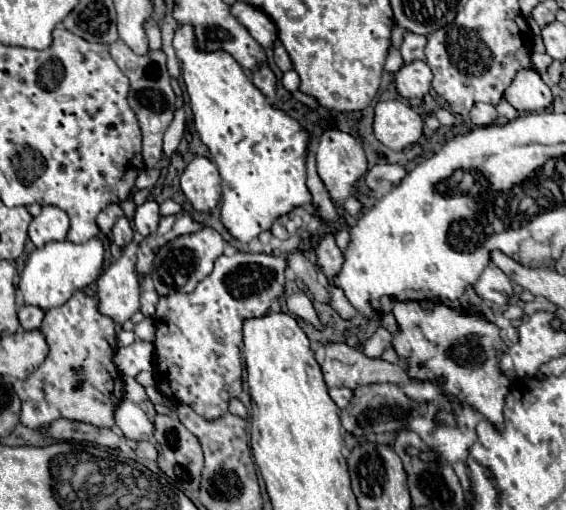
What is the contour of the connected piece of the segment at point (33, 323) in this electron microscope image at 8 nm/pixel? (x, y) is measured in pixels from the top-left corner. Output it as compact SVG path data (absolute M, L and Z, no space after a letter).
M23 305L23 307L19 307L21 329L39 329L45 313L47 313L45 309L35 307L35 305Z

